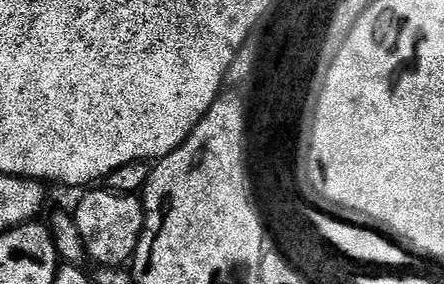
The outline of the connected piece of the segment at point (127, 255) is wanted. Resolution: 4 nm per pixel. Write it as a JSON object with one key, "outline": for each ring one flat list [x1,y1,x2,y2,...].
{"outline":[[93,187,81,197,73,213,73,222,79,227,79,235,85,244,90,262,106,268,125,267,133,260,139,239,145,226,145,202,132,193,112,193,104,187]]}

